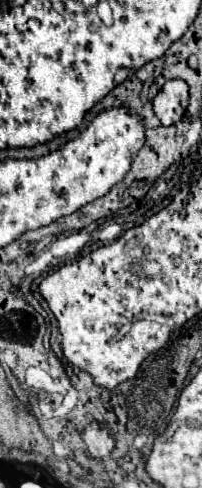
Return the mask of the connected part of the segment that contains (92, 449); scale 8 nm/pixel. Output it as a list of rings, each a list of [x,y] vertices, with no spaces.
[[[93,423],[83,431],[83,441],[87,445],[87,455],[89,457],[107,457],[113,447],[115,439],[109,435],[109,427],[101,423]]]

